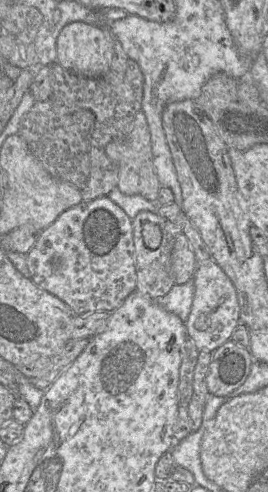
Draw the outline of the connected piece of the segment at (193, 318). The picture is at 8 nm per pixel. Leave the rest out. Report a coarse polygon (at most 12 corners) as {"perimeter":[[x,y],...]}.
{"perimeter":[[213,260],[198,264],[185,327],[213,352],[240,323],[236,289]]}

